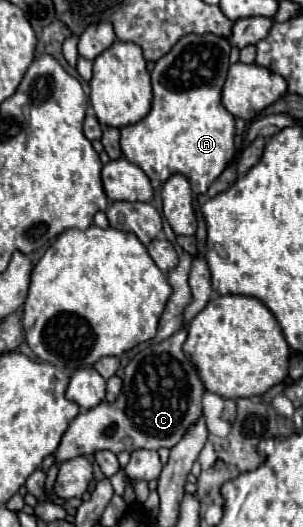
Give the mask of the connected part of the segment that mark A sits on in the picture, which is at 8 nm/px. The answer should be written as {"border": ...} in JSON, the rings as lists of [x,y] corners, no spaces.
{"border":[[[213,33],[183,35],[171,47],[171,51],[155,63],[151,71],[151,83],[153,83],[151,111],[139,123],[121,129],[121,149],[125,159],[139,165],[149,179],[167,181],[175,173],[185,175],[191,183],[194,198],[207,193],[209,185],[225,171],[225,167],[235,155],[235,117],[221,103],[221,89],[231,65],[229,51],[231,43],[227,37],[219,37]]]}

